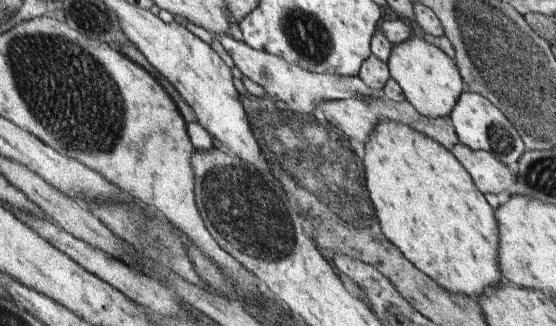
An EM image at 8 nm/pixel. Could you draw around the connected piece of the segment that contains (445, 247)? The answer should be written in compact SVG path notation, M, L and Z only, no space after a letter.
M382 118L374 125L372 132L368 135L368 140L365 142L363 164L367 180L367 189L370 193L370 198L375 207L375 213L379 218L379 225L381 226L384 236L386 236L392 244L395 244L400 249L400 252L402 252L418 270L421 270L425 275L432 278L432 280L441 284L446 290L474 298L477 298L480 293L483 293L494 283L501 283L502 280L504 280L499 269L499 264L497 263L498 229L495 219L495 210L486 201L484 197L485 194L480 192L478 187L475 186L473 178L468 174L468 171L462 164L460 164L460 161L452 154L452 151L449 151L439 142L414 130L407 124Z

